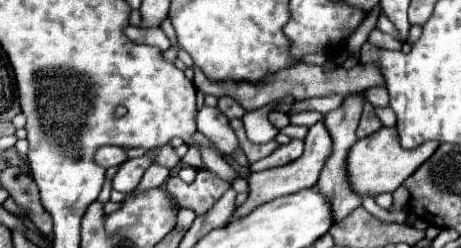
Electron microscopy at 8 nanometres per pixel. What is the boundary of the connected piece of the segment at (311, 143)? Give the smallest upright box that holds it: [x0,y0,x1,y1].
[232,120,332,218]

